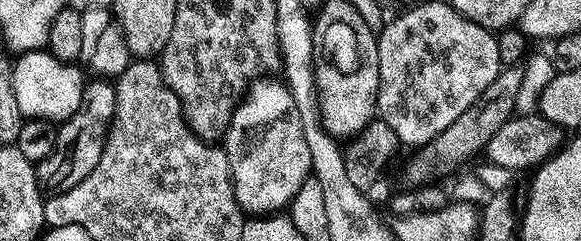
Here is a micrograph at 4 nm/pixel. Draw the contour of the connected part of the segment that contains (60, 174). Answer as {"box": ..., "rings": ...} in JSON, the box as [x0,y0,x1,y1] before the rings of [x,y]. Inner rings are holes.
{"box":[35,81,116,196],"rings":[[[89,81],[85,85],[78,112],[59,123],[53,151],[41,162],[35,163],[36,183],[45,195],[51,196],[74,188],[74,184],[86,180],[86,176],[94,172],[94,164],[98,164],[98,156],[102,156],[104,142],[108,139],[108,127],[116,112],[116,87],[111,81],[103,81]]]}

